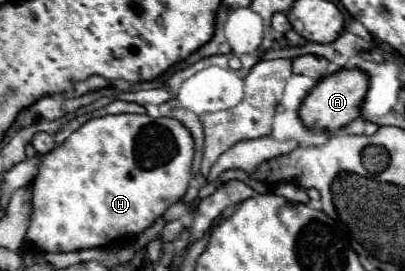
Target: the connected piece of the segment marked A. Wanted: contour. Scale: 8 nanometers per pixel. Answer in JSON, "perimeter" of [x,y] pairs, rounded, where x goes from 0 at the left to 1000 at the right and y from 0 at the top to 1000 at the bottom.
{"perimeter":[[[842,255],[827,277],[798,284],[738,395],[738,439],[758,476],[832,483],[891,424],[891,380],[906,336],[906,277],[886,255]]]}

